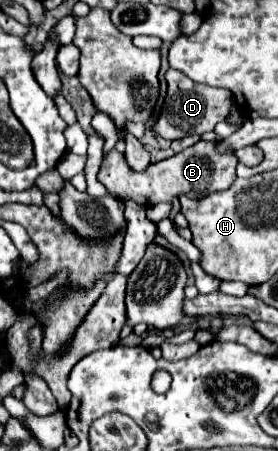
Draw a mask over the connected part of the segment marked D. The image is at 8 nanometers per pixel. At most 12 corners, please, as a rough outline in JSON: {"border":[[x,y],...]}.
{"border":[[179,70],[155,132],[165,140],[203,134],[233,108],[225,88],[197,84]]}

